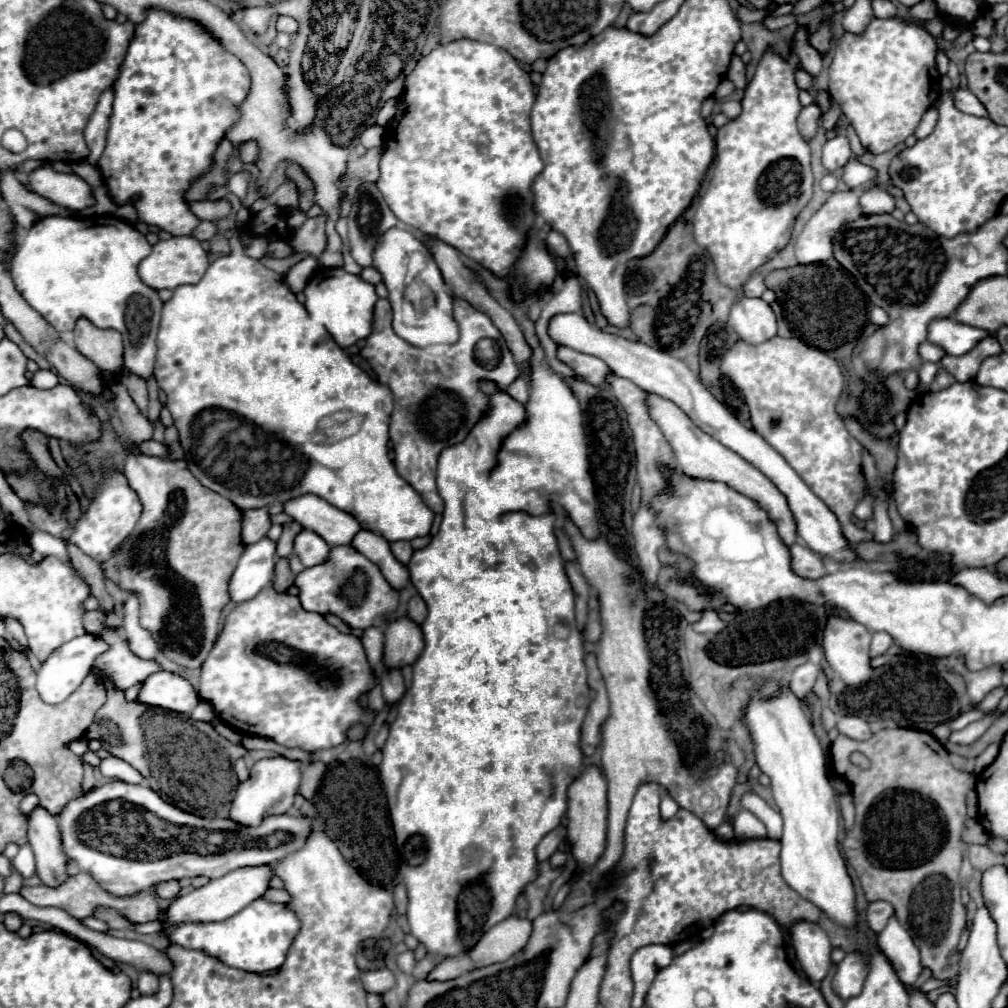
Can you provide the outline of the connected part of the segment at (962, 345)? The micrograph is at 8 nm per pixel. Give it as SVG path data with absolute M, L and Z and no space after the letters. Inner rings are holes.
M946 320L934 322L928 328L928 342L942 346L950 356L962 356L970 352L986 336L990 336L990 332L966 324L946 322Z

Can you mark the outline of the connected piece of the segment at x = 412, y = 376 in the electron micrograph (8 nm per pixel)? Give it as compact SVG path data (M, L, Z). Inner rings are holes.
M380 298L374 312L374 330L360 352L362 358L370 362L378 382L388 386L394 396L396 410L392 412L392 422L402 430L390 434L396 472L422 496L424 504L432 512L444 510L444 500L436 490L436 462L440 452L448 446L460 444L490 408L488 396L480 390L480 382L494 382L498 390L506 392L506 388L520 374L510 350L502 340L502 334L498 328L494 328L486 314L472 308L466 300L454 298L454 320L460 328L458 342L452 344L442 356L432 356L424 352L424 348L416 348L394 334L390 300ZM484 336L492 336L492 340L500 342L502 346L502 358L494 370L484 370L472 356L476 342Z

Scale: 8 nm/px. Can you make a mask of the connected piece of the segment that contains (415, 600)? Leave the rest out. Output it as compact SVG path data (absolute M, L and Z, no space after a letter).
M416 594L416 596L410 598L410 602L408 602L408 616L414 622L418 622L418 624L424 622L424 618L426 618L426 602L422 600L420 594Z

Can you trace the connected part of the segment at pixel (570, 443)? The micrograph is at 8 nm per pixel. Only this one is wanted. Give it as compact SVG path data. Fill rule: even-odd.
M522 316L522 330L534 350L530 374L532 396L526 406L526 424L504 440L502 452L498 454L500 466L492 472L494 478L502 476L510 484L510 492L506 492L502 500L502 510L524 510L538 516L544 514L552 502L560 502L560 506L574 516L574 524L582 528L584 536L598 536L598 528L594 528L594 488L590 488L590 474L586 468L586 436L582 432L578 400L574 400L570 388L562 384L562 376L546 364L544 350L534 334L534 322L526 316Z

